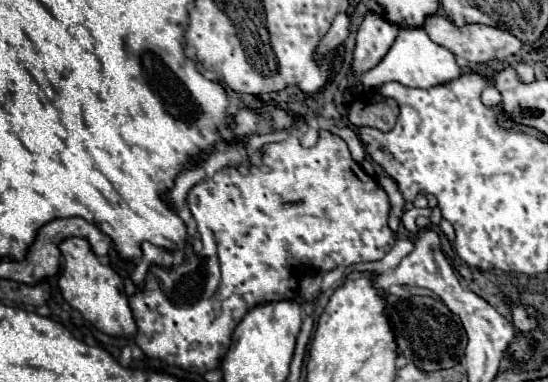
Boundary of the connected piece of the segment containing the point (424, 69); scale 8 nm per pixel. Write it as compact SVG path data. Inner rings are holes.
M402 28L398 32L396 42L388 50L388 54L380 60L380 64L368 70L366 74L362 74L362 84L364 84L364 90L376 90L386 82L396 80L410 88L432 88L436 84L450 82L458 76L460 76L460 68L450 50L432 42L424 32L424 28Z

